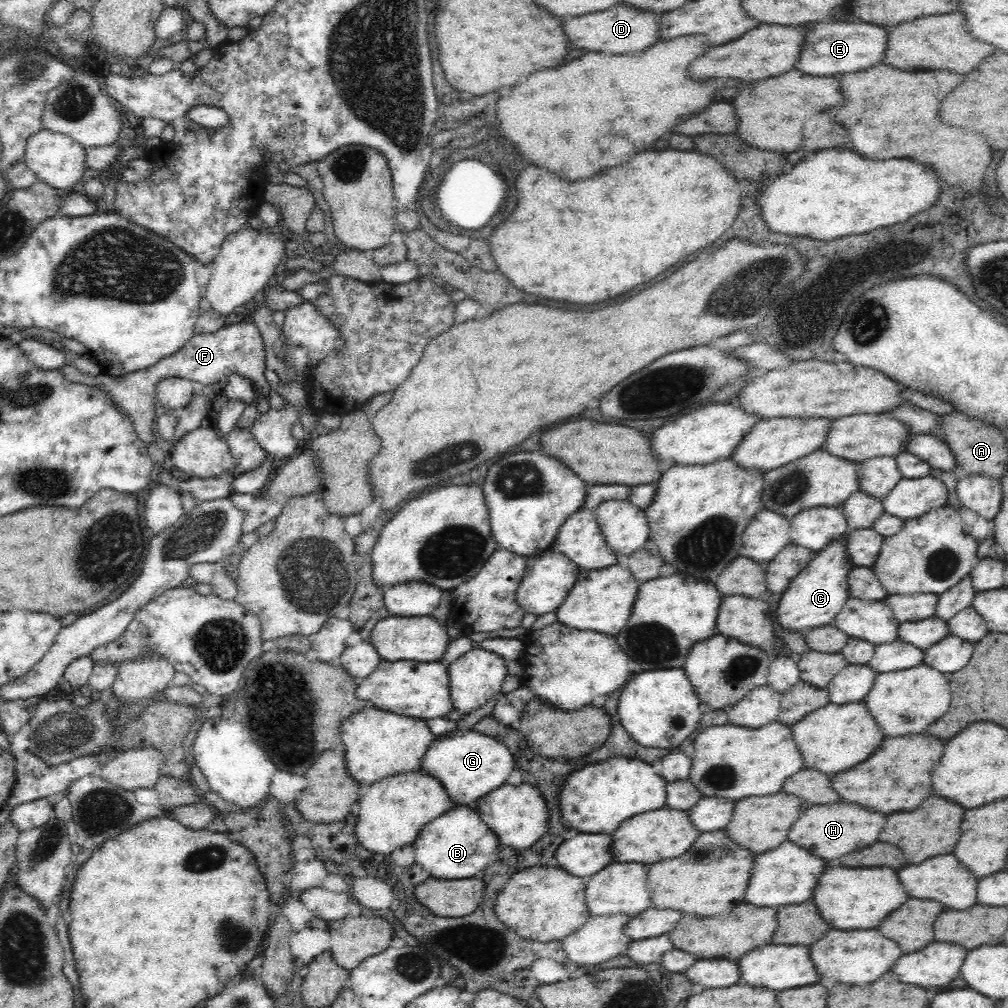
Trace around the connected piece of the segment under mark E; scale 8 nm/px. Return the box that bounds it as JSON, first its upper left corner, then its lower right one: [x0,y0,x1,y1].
[795,22,888,76]

